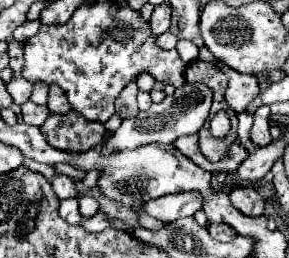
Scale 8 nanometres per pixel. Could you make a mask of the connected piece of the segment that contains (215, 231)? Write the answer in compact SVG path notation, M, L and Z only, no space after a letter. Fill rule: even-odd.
M211 223L209 225L209 233L217 241L231 241L233 237L237 237L237 233L233 231L233 227L229 227L225 223Z

